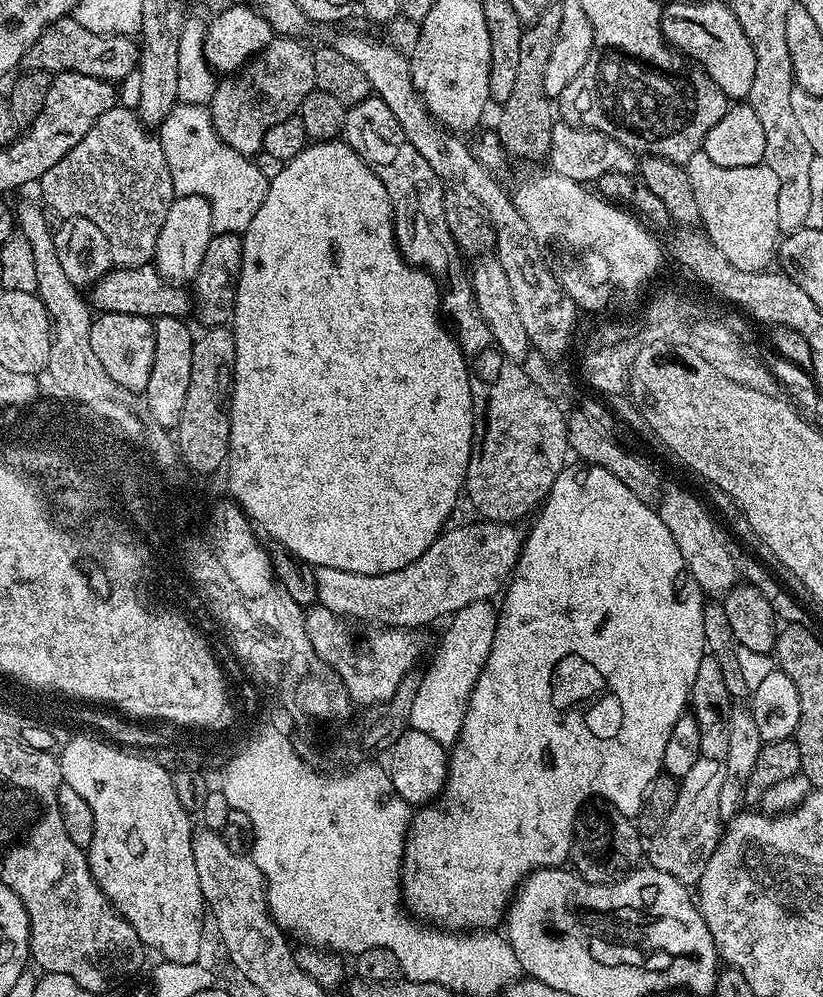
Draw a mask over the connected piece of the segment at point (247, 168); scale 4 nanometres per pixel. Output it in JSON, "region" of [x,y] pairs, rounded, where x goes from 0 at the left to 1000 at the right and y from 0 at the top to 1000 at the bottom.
{"region":[[[215,102],[192,125],[192,139],[202,154],[202,166],[207,166],[207,179],[211,183],[214,197],[244,197],[255,203],[258,232],[295,235],[301,230],[305,217],[313,215],[313,207],[326,194],[327,179],[315,170],[310,159],[289,154],[265,138],[258,125],[256,111],[245,104]]]}

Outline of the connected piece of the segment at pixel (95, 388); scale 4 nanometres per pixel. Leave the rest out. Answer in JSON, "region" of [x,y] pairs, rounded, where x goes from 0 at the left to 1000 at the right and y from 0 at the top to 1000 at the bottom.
{"region":[[[21,204],[17,212],[23,236],[30,237],[36,243],[36,251],[41,255],[41,267],[46,270],[46,287],[43,294],[63,319],[66,340],[57,372],[63,373],[66,382],[78,383],[78,395],[86,400],[85,402],[96,405],[100,401],[111,401],[112,409],[117,409],[117,413],[126,413],[126,417],[136,417],[136,421],[146,421],[146,425],[156,425],[156,429],[165,429],[165,420],[169,419],[165,413],[171,409],[160,409],[160,393],[143,387],[143,383],[139,383],[139,379],[129,375],[119,355],[114,355],[114,347],[109,347],[107,334],[108,306],[103,300],[101,303],[97,299],[98,292],[77,274],[75,263],[70,263],[70,251],[66,247],[64,226],[62,224],[58,226],[58,221],[53,218],[55,210],[45,205]]]}

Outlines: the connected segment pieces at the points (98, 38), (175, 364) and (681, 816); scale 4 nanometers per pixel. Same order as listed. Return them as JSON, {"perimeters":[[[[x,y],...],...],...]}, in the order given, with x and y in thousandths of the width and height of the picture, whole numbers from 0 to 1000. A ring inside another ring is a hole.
{"perimeters":[[[[90,18],[68,20],[32,50],[24,60],[24,68],[36,72],[94,72],[109,78],[119,78],[132,82],[151,80],[166,71],[170,63],[170,49],[166,41],[158,36],[143,34],[114,34],[114,30],[104,30],[104,26],[95,26]]],[[[191,317],[187,331],[187,367],[182,367],[182,383],[173,394],[173,405],[183,424],[192,429],[213,430],[219,412],[226,407],[226,390],[231,387],[231,359],[236,359],[236,333],[228,330],[227,320],[217,317]]],[[[852,760],[843,764],[838,776],[829,779],[821,800],[812,810],[809,824],[786,848],[785,863],[791,870],[804,873],[804,877],[814,877],[814,881],[824,881],[830,887],[849,888],[853,873],[858,873],[858,865],[863,865],[863,857],[868,857],[877,838],[872,799],[877,796],[880,776],[876,763]]]]}

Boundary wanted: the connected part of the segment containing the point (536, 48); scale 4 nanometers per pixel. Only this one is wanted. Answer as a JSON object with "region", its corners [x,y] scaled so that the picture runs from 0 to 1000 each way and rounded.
{"region":[[[671,3],[652,20],[645,21],[638,27],[634,34],[634,43],[631,47],[634,51],[629,53],[629,71],[625,73],[625,90],[620,94],[620,98],[615,98],[615,102],[606,109],[608,121],[600,125],[600,131],[608,138],[608,143],[614,149],[622,150],[627,148],[627,152],[637,160],[651,160],[646,162],[656,162],[665,157],[666,151],[671,143],[668,142],[668,134],[671,133],[671,125],[673,123],[673,104],[663,94],[663,66],[668,62],[668,54],[673,51],[673,42],[678,38],[678,30],[683,26],[683,10],[679,3]]]}

